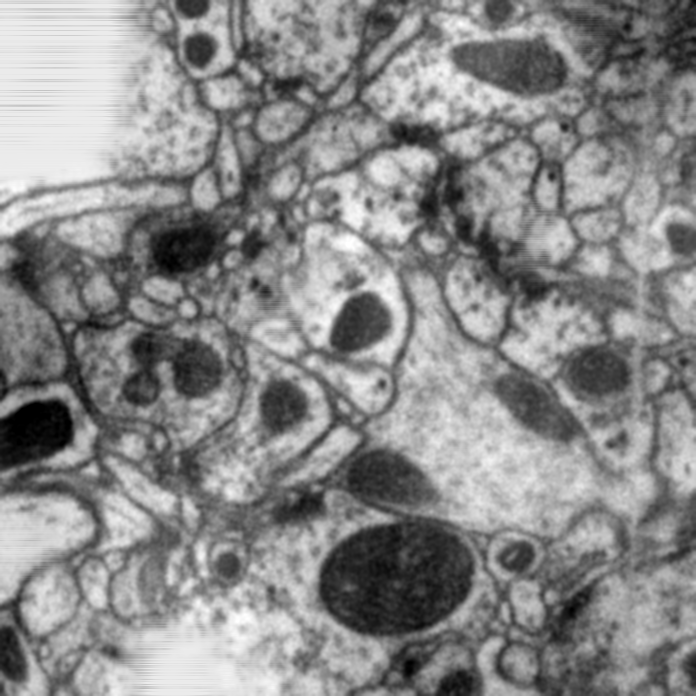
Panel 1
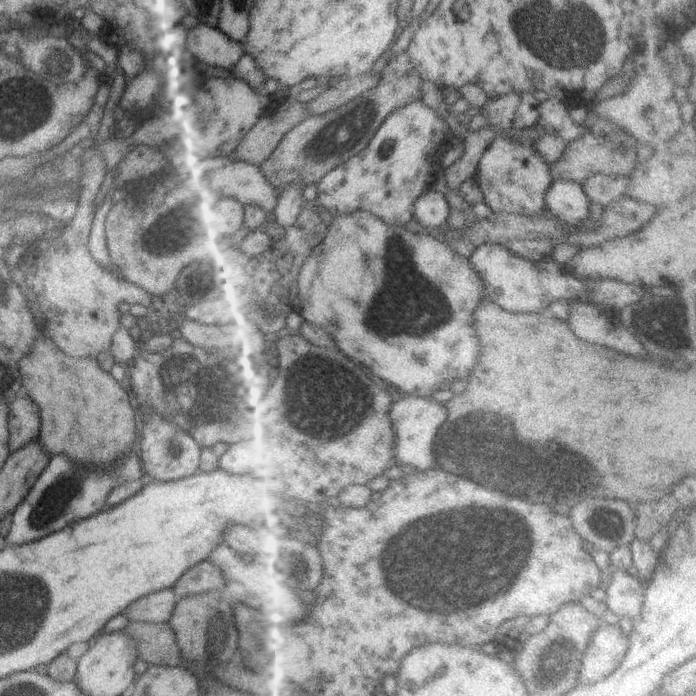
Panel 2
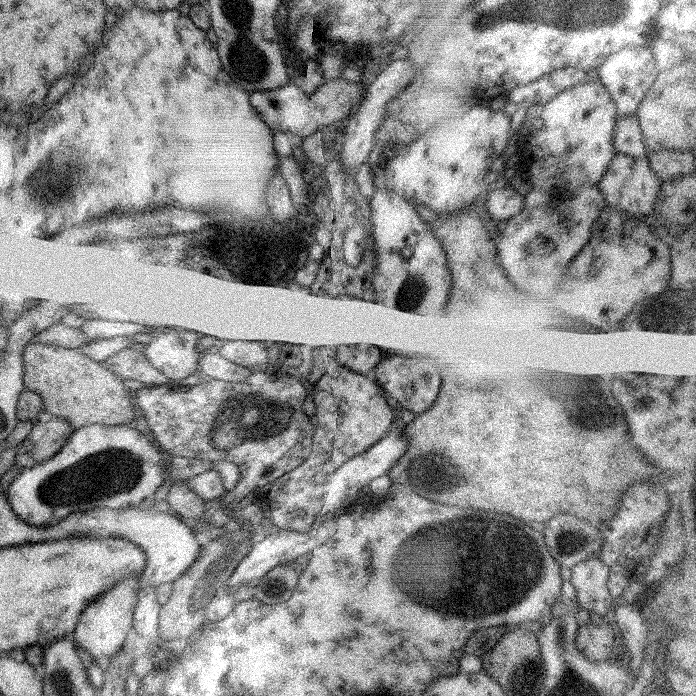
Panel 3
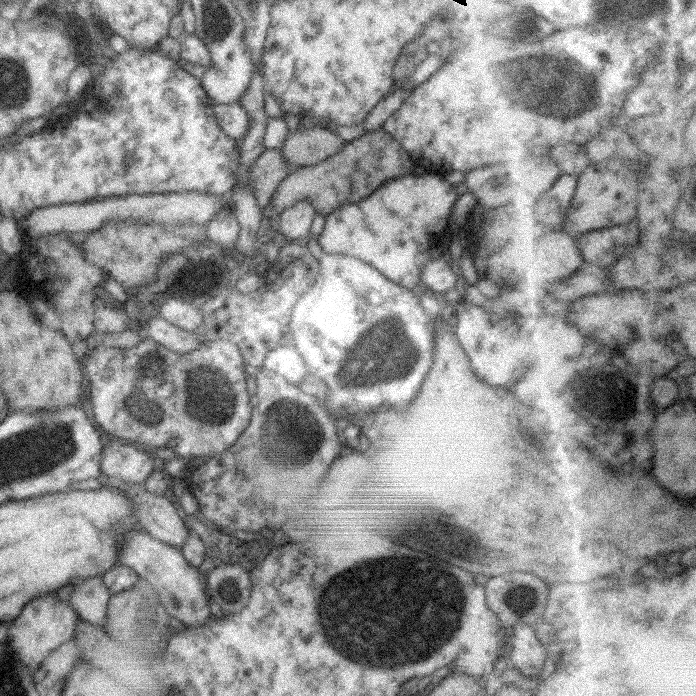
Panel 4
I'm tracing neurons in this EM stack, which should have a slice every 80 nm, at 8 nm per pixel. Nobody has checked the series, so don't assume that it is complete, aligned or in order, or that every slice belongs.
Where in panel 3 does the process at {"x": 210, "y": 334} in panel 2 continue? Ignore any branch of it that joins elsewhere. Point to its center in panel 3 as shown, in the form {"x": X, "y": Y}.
{"x": 215, "y": 368}

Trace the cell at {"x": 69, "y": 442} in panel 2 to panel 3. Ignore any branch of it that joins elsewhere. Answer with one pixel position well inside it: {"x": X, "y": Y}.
{"x": 78, "y": 391}

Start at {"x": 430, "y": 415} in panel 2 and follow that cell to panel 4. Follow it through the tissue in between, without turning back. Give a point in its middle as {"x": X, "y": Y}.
{"x": 347, "y": 474}

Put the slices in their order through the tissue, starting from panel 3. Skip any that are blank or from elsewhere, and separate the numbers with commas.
3, 1, 4, 2

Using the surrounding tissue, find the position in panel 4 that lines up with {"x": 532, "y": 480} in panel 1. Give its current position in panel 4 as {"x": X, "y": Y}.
{"x": 538, "y": 521}

